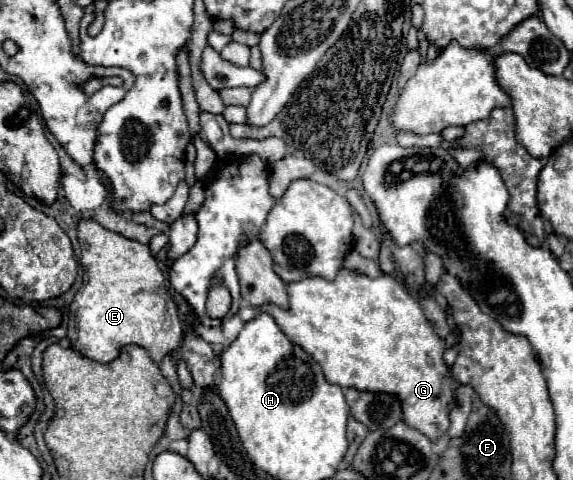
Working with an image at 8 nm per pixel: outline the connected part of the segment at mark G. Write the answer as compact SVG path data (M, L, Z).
M341 269L333 281L321 277L305 277L297 283L287 283L289 309L277 305L261 305L259 311L273 315L281 331L291 343L297 343L309 353L323 369L325 379L339 387L353 387L359 391L385 391L399 395L403 403L403 419L409 427L417 429L431 441L449 429L449 411L453 409L453 391L459 387L453 381L451 371L443 363L445 341L437 337L429 321L425 319L419 303L405 291L405 285L391 275L379 275L375 279L357 271Z

